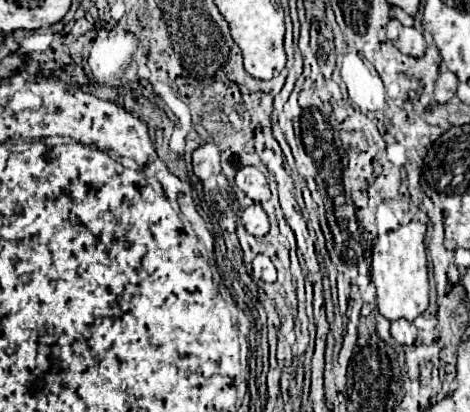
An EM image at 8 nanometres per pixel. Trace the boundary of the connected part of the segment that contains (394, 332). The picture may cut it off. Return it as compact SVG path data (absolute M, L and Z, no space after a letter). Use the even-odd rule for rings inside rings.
M409 222L381 234L373 248L371 262L371 280L377 288L377 306L379 312L391 322L391 336L399 344L413 344L417 338L417 328L413 322L429 306L429 278L427 278L427 254L425 254L425 226L421 222ZM407 318L407 320L405 320Z

